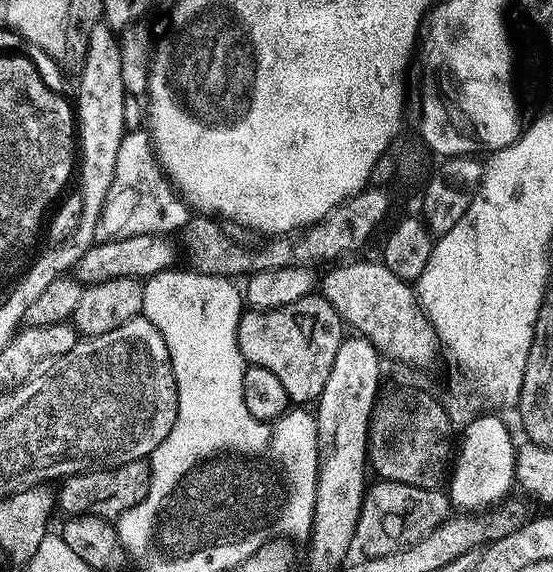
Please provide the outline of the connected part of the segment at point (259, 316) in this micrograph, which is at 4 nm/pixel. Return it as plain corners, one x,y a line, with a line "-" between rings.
309,295
273,309
252,307
244,311
237,324
237,343
248,365
266,367
282,379
289,402
315,402
330,379
334,355
345,340
346,329
338,311
323,295

